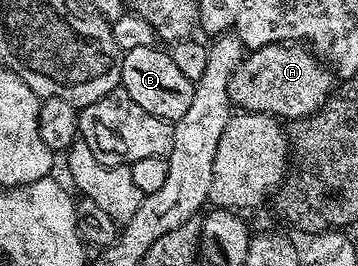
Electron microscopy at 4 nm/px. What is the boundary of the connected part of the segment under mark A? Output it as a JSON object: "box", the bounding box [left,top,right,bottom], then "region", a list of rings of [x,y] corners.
{"box":[228,43,334,119],"region":[[[277,43],[261,49],[253,49],[232,72],[228,94],[233,106],[245,113],[269,113],[277,119],[299,119],[317,113],[334,92],[334,73],[315,52],[304,43]]]}

